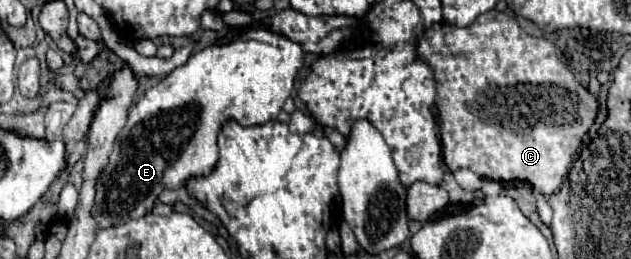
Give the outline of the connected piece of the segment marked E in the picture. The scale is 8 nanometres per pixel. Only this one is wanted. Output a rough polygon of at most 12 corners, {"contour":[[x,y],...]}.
{"contour":[[263,26],[191,54],[131,108],[99,228],[209,176],[227,120],[275,120],[303,50]]}

